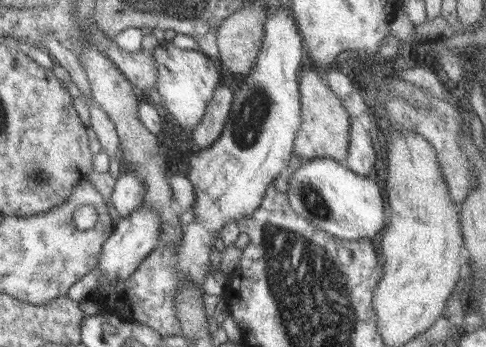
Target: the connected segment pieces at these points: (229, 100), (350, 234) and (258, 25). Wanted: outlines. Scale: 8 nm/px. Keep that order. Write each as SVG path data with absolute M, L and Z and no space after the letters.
M222 83L214 91L202 120L192 129L193 141L200 149L208 148L224 130L232 108L234 92Z
M331 158L303 160L288 177L288 190L285 193L296 215L339 239L371 239L387 223L380 186Z
M255 3L250 7L240 8L238 12L234 12L222 21L217 32L218 64L223 63L226 69L234 74L246 76L250 73L263 43L266 14L266 7Z

